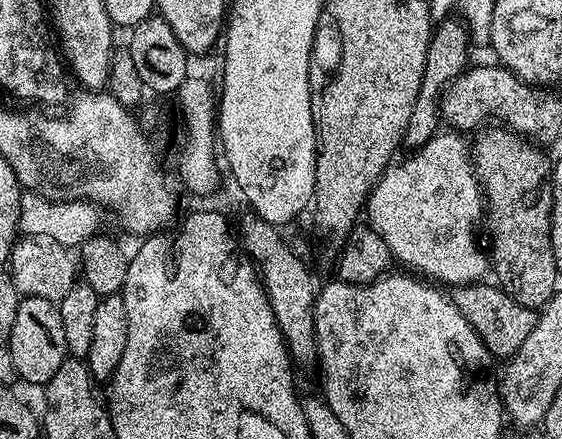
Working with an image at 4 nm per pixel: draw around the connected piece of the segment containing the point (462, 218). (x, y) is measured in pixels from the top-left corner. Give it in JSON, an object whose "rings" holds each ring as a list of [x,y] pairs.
{"rings":[[[444,131],[432,136],[422,147],[409,151],[405,160],[397,159],[385,168],[368,196],[366,224],[376,231],[382,242],[386,242],[393,261],[400,263],[401,260],[408,267],[405,269],[440,286],[478,284],[490,272],[489,253],[485,249],[483,252],[476,241],[476,227],[479,224],[481,227],[486,216],[486,201],[476,178],[476,169],[472,166],[469,141],[464,141],[459,131]]]}

